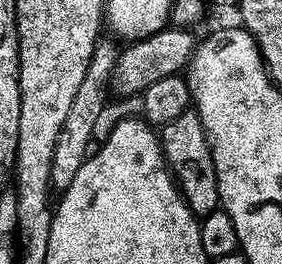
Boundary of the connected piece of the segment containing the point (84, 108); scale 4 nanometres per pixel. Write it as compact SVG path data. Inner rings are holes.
M100 39L95 44L93 59L89 59L89 71L85 71L85 79L81 79L81 88L78 89L65 118L65 127L61 127L61 135L57 135L57 147L53 151L51 164L51 184L56 190L67 189L69 183L73 183L73 175L81 171L93 145L93 127L96 126L97 115L105 110L109 102L111 76L119 59L120 50L120 46L114 40L111 41Z

